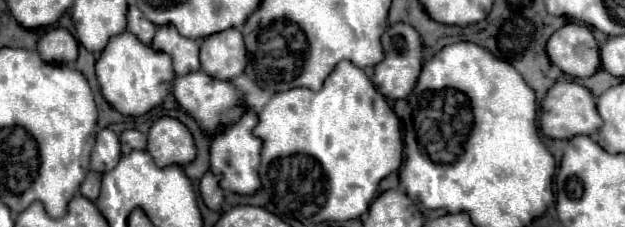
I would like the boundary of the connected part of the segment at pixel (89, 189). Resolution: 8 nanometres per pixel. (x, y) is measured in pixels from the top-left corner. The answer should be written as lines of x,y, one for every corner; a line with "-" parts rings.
88,172
86,174
86,180
82,182
82,186
80,186
80,192
86,196
86,198
90,198
90,200
96,200
98,198
98,194
100,194
100,180
102,180
102,176
98,174
98,172

